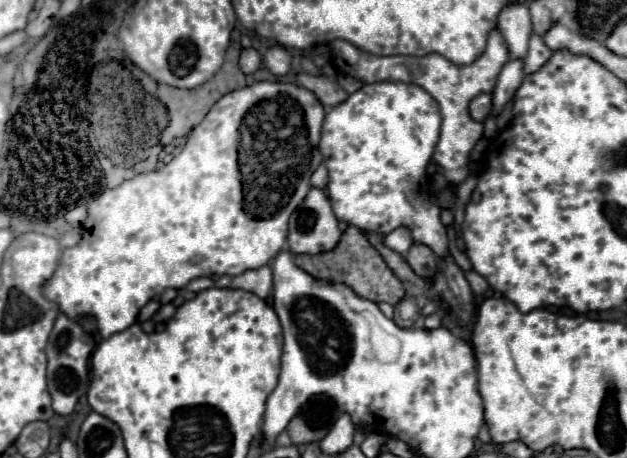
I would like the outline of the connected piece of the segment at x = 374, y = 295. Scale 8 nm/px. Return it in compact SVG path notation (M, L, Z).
M349 226L333 250L319 252L319 254L299 254L295 256L295 264L303 268L307 274L315 276L317 280L347 284L359 298L365 298L371 302L389 302L391 306L395 306L405 296L403 284L399 282L399 278L389 270L385 260L369 244L367 236L357 226Z

